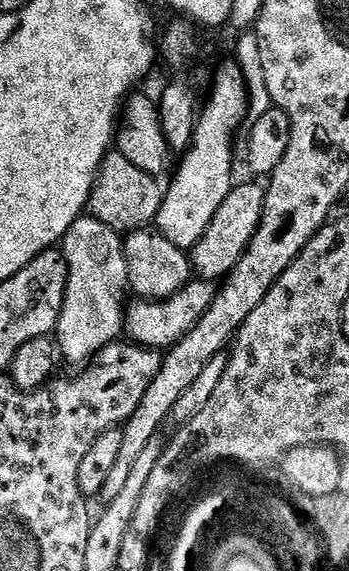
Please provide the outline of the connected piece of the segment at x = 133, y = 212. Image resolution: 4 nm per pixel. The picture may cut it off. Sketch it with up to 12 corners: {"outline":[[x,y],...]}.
{"outline":[[124,154],[104,158],[87,209],[127,236],[155,223],[165,191]]}

